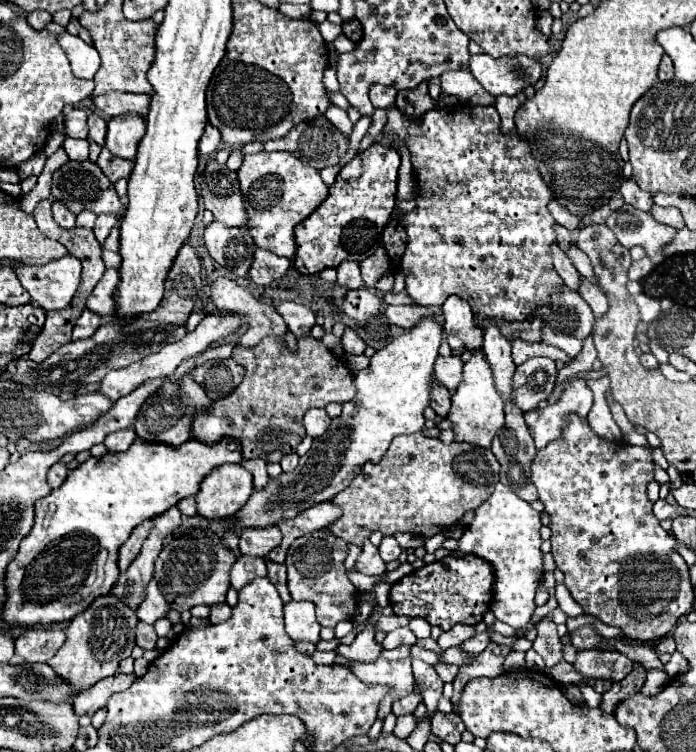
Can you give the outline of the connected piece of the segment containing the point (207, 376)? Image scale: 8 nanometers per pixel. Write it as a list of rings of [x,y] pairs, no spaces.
[[[227,360],[201,364],[191,372],[191,376],[211,400],[219,400],[221,396],[231,394],[231,390],[241,384],[245,372],[239,364],[235,364],[235,360]]]

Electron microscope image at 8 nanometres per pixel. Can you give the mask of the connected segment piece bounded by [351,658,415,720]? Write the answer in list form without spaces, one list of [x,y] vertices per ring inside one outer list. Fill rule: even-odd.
[[[377,658],[375,662],[353,662],[351,670],[355,672],[355,676],[359,676],[363,682],[369,684],[391,684],[391,694],[383,698],[383,702],[379,704],[379,712],[377,718],[383,720],[385,716],[391,714],[391,702],[395,700],[395,696],[407,696],[413,692],[415,686],[415,678],[411,672],[411,658],[409,660],[385,660],[385,658]]]

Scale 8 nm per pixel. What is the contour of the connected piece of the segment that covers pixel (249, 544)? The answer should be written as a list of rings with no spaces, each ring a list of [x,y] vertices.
[[[277,526],[245,528],[239,534],[239,550],[241,550],[241,554],[265,558],[273,548],[279,546],[279,540],[281,540],[281,536],[279,536]]]

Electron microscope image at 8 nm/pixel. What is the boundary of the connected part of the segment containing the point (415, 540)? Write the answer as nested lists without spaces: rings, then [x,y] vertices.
[[[397,533],[395,535],[395,538],[403,549],[416,549],[417,547],[423,545],[423,538],[421,538],[420,536],[415,536],[414,534]]]

